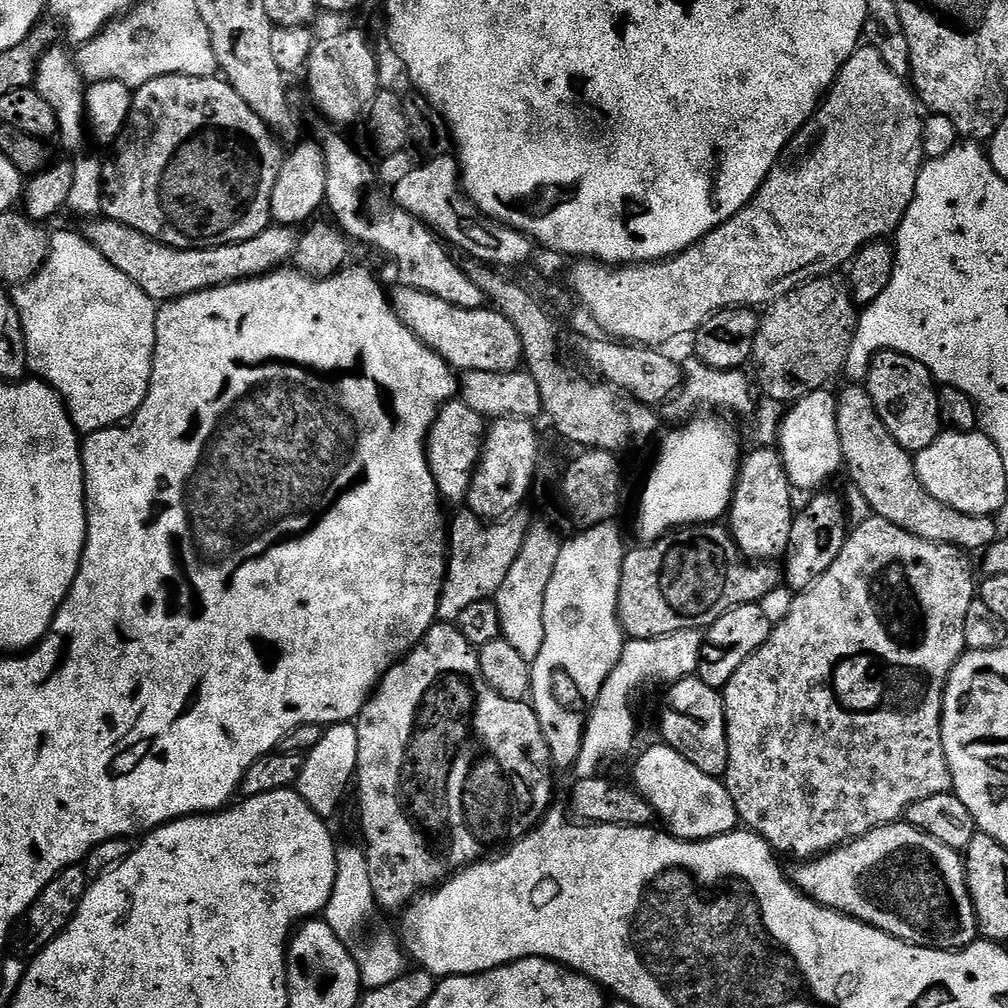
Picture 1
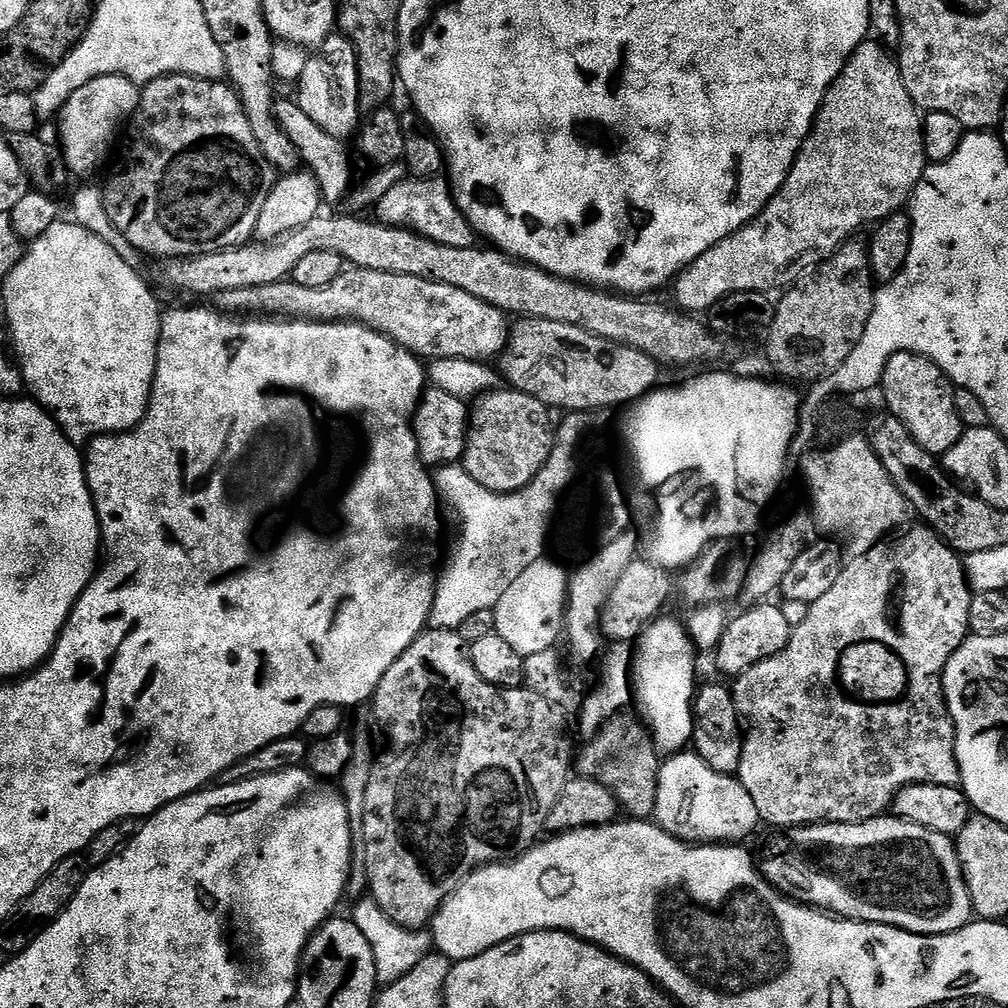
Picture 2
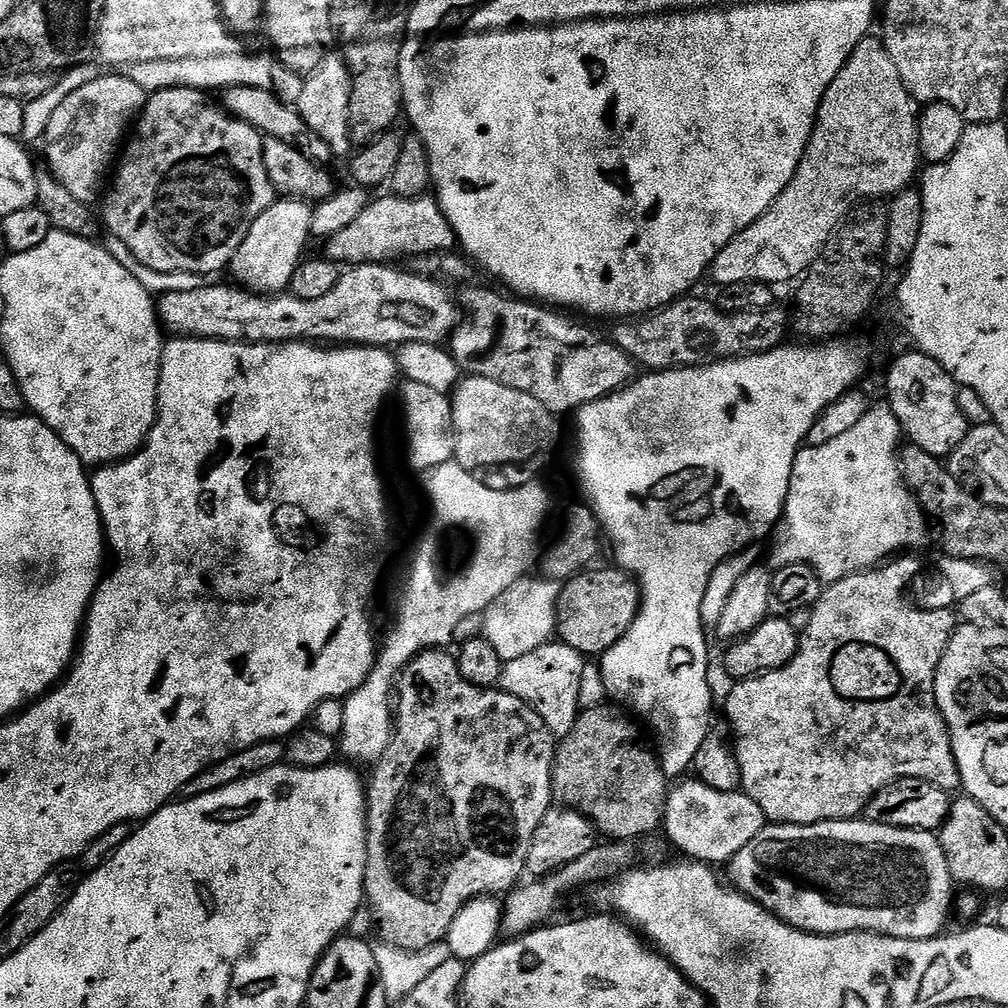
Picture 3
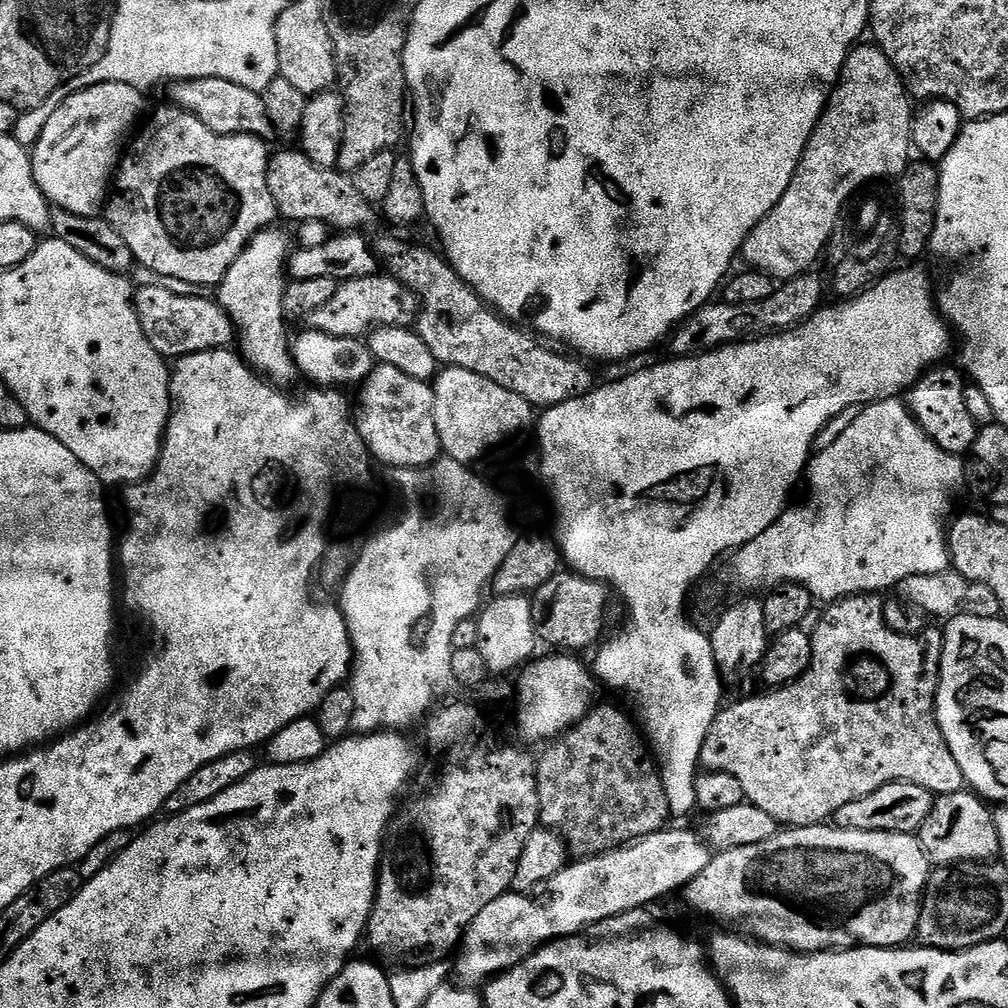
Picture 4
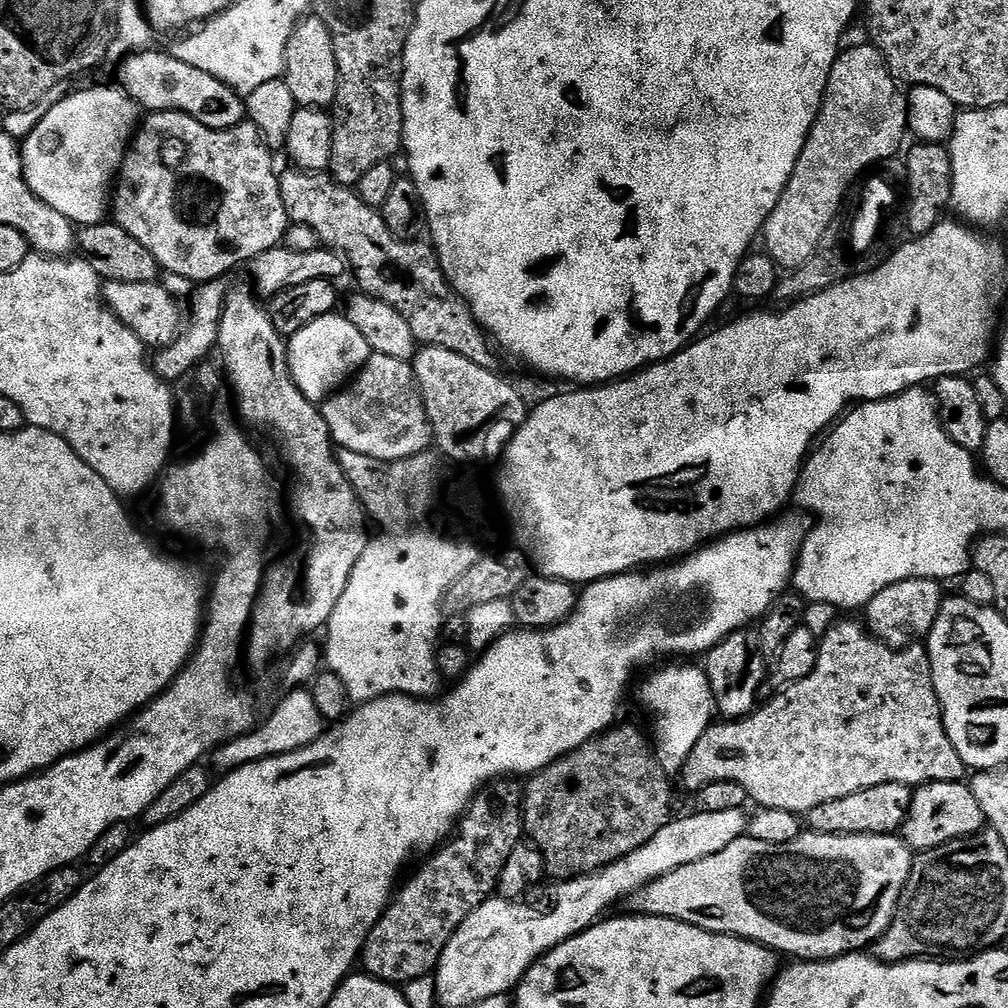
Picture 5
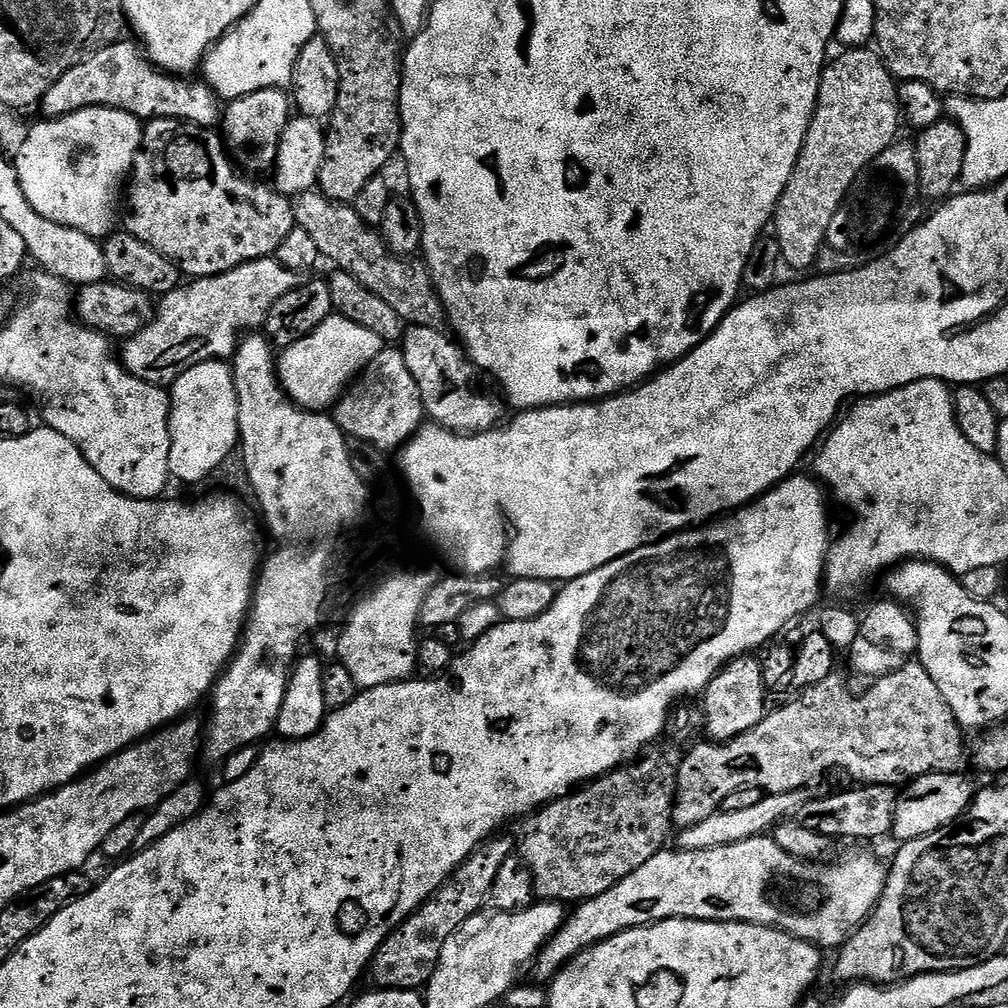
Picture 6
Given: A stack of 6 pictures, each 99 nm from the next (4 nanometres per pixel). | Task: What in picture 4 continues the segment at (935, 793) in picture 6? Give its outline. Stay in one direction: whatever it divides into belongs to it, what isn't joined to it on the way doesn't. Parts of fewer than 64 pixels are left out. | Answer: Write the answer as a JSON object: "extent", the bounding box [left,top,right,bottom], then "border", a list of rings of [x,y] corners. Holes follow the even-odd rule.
{"extent":[918,790,1000,866],"border":[[[971,790],[936,796],[930,814],[922,822],[918,839],[929,861],[936,866],[992,862],[1000,855],[1000,839],[993,809]]]}

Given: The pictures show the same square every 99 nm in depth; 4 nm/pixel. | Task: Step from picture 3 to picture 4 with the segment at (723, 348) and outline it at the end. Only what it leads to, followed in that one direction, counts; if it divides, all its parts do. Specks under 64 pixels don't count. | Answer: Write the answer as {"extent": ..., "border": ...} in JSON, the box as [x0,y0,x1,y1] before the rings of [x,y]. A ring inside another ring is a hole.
{"extent":[668,272,826,358],"border":[[[807,272],[793,280],[783,281],[774,294],[761,302],[730,304],[723,300],[709,301],[673,332],[668,342],[673,350],[671,353],[680,358],[697,355],[701,349],[711,350],[724,344],[735,344],[741,340],[788,331],[803,324],[821,307],[824,288],[826,292],[825,281],[823,284],[821,278],[814,273]]]}

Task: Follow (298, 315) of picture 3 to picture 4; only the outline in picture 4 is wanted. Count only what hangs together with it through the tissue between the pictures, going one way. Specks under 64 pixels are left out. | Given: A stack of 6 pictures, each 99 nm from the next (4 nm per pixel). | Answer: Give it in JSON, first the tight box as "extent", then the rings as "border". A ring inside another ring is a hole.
{"extent":[134,274,420,358],"border":[[[377,274],[337,283],[334,298],[306,321],[313,332],[334,334],[338,338],[364,338],[374,328],[412,328],[420,314],[420,299],[393,276]],[[142,285],[135,289],[134,303],[150,346],[162,357],[179,358],[195,352],[211,352],[213,348],[228,350],[237,339],[236,327],[224,307],[207,296],[183,297],[164,286]]]}

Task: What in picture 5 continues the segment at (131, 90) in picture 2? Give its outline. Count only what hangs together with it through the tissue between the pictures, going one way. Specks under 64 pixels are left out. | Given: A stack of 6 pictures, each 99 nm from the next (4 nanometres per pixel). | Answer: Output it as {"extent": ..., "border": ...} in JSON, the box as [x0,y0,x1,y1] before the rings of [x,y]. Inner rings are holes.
{"extent":[22,88,142,225],"border":[[[84,88],[81,92],[69,91],[65,100],[58,102],[38,126],[22,142],[24,177],[30,190],[46,206],[54,206],[73,225],[105,223],[110,212],[110,201],[114,195],[114,181],[132,137],[142,120],[142,109],[125,94],[123,88]]]}

